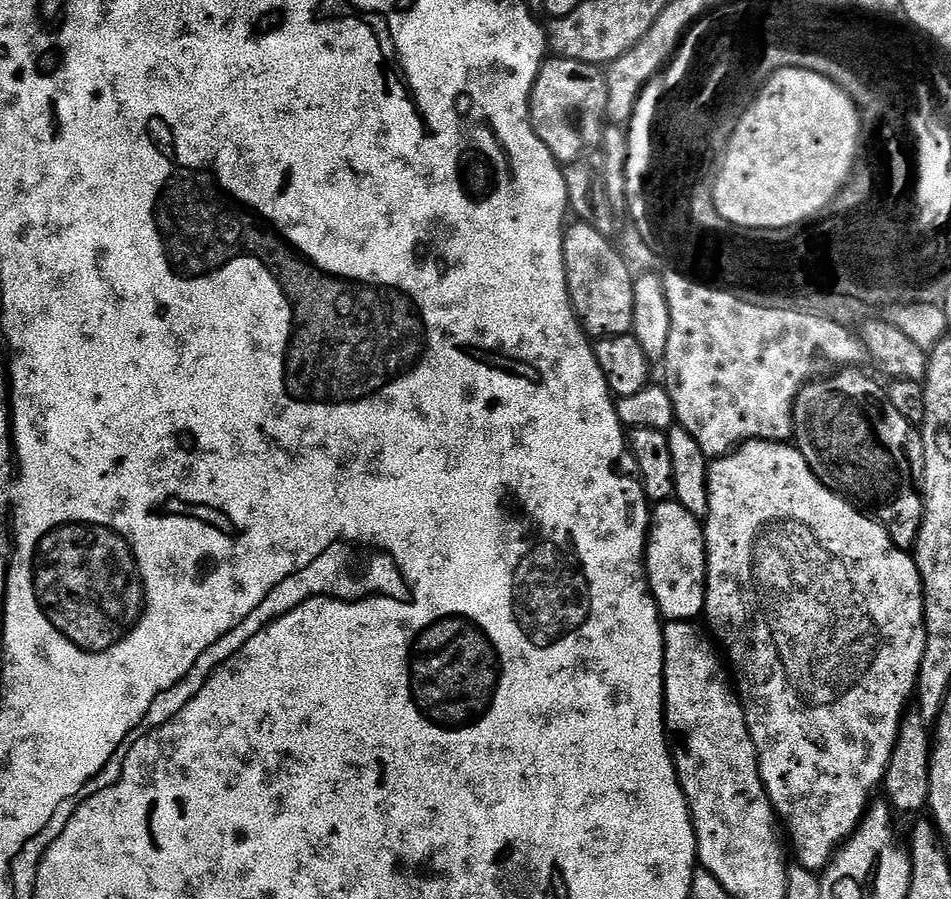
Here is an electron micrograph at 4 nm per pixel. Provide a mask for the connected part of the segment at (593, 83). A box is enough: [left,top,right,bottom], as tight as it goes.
[530,58,608,165]

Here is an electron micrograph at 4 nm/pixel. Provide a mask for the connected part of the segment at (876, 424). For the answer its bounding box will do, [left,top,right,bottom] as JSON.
[792,367,924,553]

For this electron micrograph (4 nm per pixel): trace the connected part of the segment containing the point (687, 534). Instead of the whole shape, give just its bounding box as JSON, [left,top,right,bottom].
[644,498,708,622]

